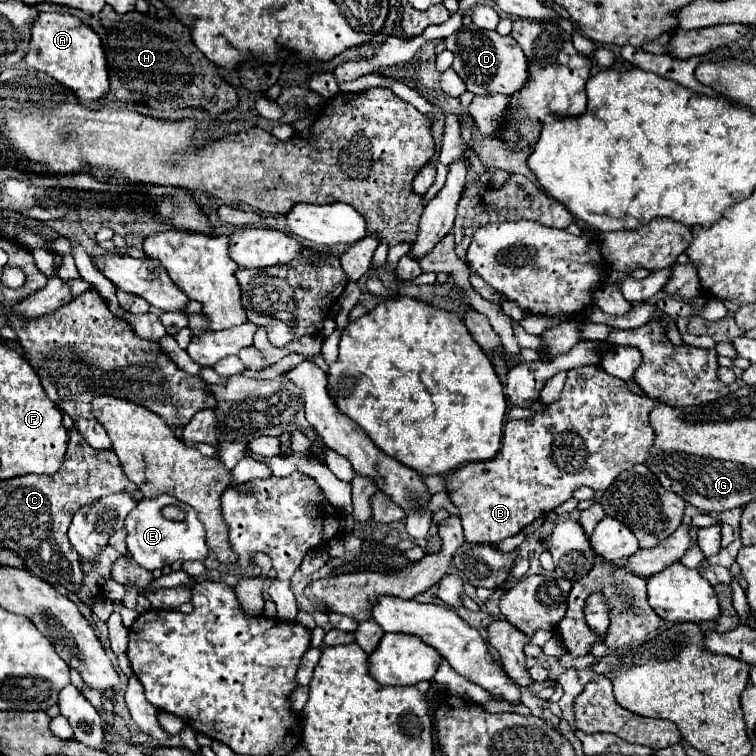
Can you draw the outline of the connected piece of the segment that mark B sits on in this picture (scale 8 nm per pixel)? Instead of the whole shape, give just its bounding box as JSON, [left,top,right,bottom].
[445,367,659,543]

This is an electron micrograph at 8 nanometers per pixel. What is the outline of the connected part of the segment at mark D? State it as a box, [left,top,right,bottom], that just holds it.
[445,25,527,95]

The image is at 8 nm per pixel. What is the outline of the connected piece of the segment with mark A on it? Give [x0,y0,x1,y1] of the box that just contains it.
[23,11,109,101]

